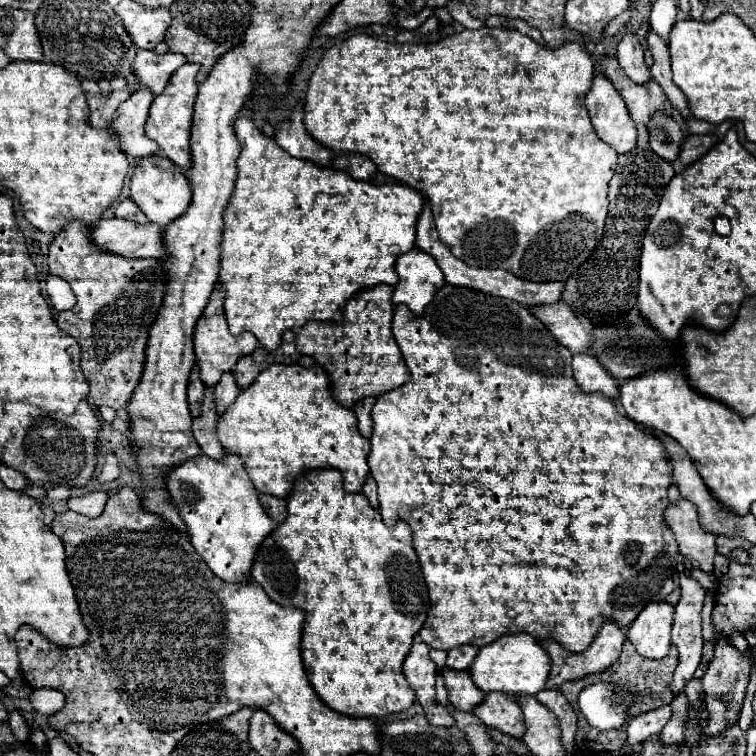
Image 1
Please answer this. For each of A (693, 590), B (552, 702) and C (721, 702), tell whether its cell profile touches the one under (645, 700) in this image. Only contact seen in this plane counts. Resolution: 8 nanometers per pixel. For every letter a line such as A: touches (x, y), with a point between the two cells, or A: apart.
A: touches (675, 668)
B: touches (566, 698)
C: apart

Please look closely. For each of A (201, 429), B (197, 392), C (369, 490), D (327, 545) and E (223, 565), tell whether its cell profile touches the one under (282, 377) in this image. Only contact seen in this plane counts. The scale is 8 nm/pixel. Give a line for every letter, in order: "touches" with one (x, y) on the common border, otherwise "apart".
A: touches (218, 436)
B: apart
C: touches (364, 482)
D: touches (323, 469)
E: touches (244, 468)

